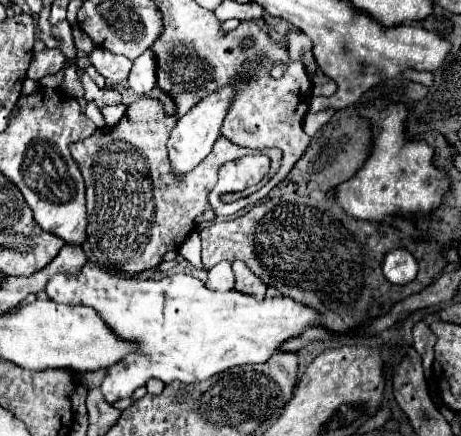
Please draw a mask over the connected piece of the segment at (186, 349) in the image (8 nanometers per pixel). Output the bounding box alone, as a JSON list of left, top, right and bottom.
[46,262,320,404]

